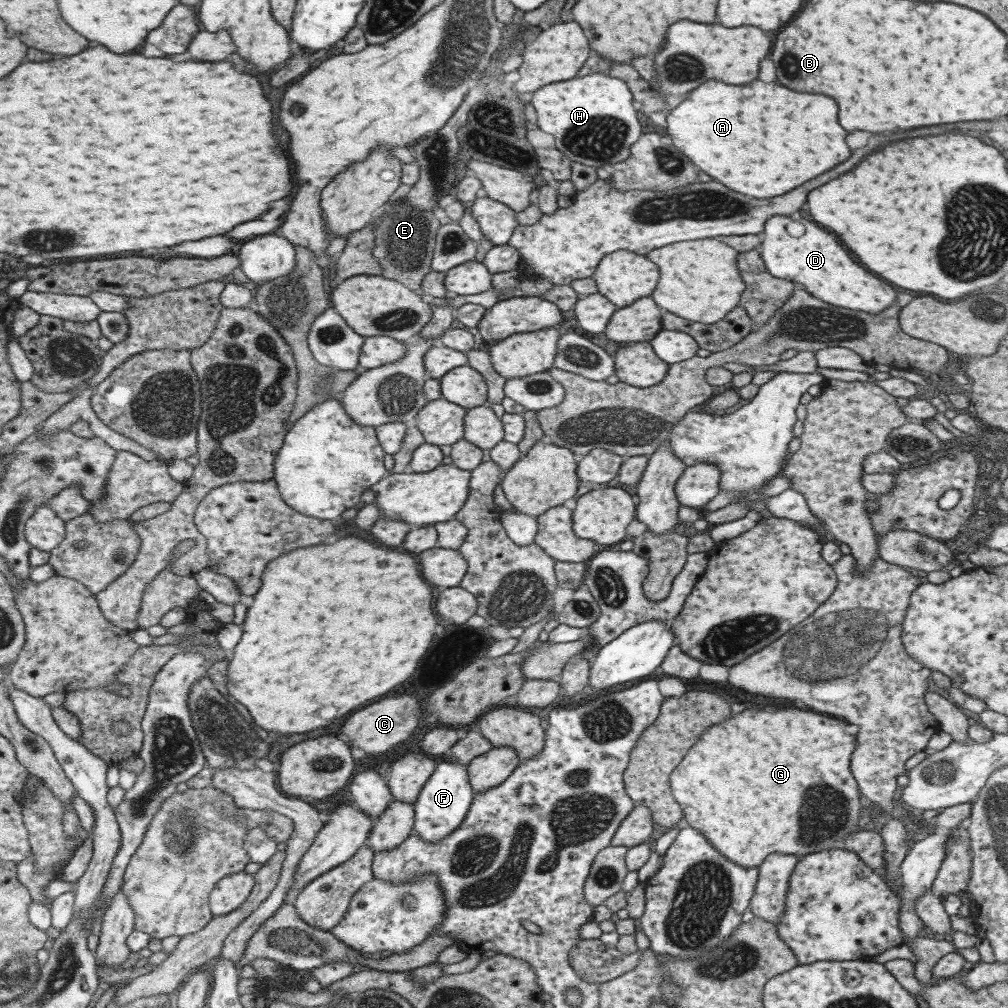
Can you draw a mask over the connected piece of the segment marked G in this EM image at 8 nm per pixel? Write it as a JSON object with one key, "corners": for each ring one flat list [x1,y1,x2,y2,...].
{"corners":[[801,708,743,710,743,712,727,718,727,722,719,722,697,737,679,762,679,766,670,774,671,794,681,807,685,822,691,828,697,829,719,854,739,866,758,867,763,859,771,853,806,855,829,848,838,848,838,844,848,836,849,832,858,830,857,816,862,808,859,804,860,790,849,770,849,759,856,747,856,734,848,734,845,732,845,728,847,728,846,722,811,712,811,710,801,710]]}

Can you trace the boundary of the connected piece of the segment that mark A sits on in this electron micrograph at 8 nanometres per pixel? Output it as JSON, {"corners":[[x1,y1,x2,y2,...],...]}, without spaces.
{"corners":[[715,80,703,82,670,110,664,128,673,142,672,146,691,161,697,170,705,172,729,190,751,198,781,196,849,158,849,148,845,148,847,132,837,124,835,102,821,94,791,92,773,82,765,84,753,80,749,86,727,86]]}

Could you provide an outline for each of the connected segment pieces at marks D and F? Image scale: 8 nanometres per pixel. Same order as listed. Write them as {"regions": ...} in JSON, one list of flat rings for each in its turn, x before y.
{"regions":[[[778,214,765,221,759,235,759,253,767,272,774,277,802,284,804,290,817,300,841,308,877,314,901,298,891,286,883,284,879,278,857,266,839,240,821,230,813,221,797,215]],[[437,759,435,770,421,785,412,804,414,821,411,833,417,833,424,841,430,843,444,839,462,823,473,797,465,765,451,762,449,759]]]}

